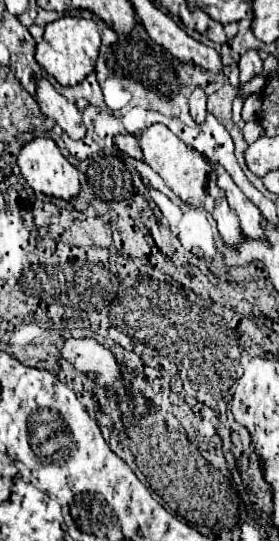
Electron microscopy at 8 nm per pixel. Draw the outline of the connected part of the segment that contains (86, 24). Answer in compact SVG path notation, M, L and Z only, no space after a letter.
M63 16L45 26L45 36L37 44L35 60L63 86L75 86L95 70L101 38L93 20L81 16Z

